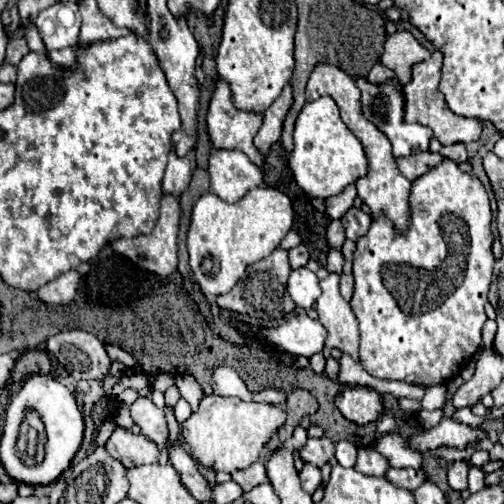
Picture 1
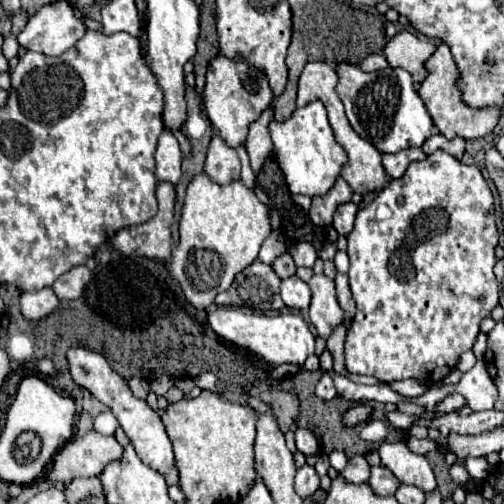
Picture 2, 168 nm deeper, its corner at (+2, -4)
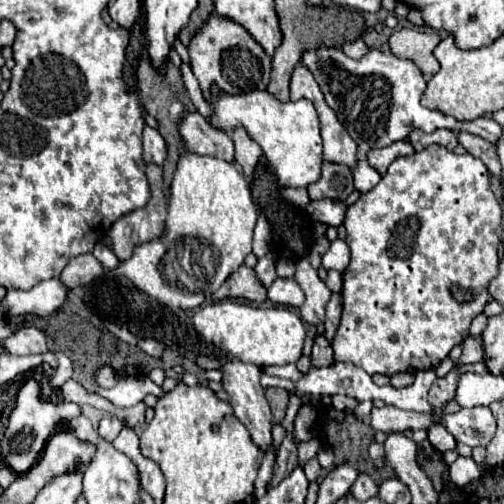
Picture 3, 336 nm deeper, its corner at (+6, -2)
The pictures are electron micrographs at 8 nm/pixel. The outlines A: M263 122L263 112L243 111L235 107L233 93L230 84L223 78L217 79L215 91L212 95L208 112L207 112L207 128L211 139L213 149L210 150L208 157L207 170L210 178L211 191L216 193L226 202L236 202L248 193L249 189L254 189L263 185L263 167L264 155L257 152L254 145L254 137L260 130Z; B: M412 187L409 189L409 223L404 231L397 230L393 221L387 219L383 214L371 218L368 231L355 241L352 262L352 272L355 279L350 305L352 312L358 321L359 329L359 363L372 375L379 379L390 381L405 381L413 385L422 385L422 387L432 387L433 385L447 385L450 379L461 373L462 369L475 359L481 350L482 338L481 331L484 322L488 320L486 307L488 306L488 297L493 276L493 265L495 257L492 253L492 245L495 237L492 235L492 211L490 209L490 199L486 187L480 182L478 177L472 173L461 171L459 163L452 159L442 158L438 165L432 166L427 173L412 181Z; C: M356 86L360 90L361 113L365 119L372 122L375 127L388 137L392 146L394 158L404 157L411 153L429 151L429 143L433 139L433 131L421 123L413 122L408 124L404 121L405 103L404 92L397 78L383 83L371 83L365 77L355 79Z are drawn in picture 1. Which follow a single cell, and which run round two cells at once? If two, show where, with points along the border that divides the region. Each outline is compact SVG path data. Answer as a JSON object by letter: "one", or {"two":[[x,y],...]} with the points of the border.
{"A":{"two":[[213,148],[239,150],[260,168]]},"B":"one","C":"one"}

